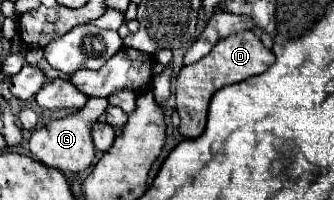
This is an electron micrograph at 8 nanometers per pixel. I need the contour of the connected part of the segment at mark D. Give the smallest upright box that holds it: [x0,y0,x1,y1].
[175,31,275,139]

